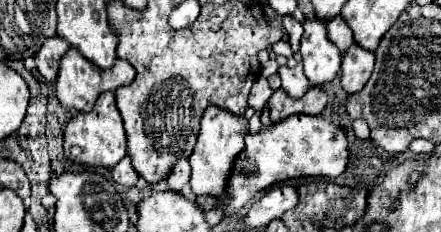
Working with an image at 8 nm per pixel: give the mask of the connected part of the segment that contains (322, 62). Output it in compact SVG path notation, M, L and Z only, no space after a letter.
M316 16L304 22L300 54L304 74L312 86L326 84L340 70L340 50L336 50L336 44L328 38L326 22Z

